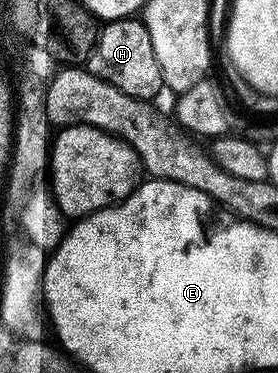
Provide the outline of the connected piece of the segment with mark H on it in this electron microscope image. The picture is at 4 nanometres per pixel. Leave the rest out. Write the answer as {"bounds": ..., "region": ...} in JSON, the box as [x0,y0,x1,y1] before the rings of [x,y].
{"bounds":[88,16,164,99],"region":[[[134,16],[105,23],[88,59],[88,69],[97,78],[104,79],[133,98],[157,99],[158,89],[164,86],[162,69],[152,48],[152,31],[145,21]]]}

